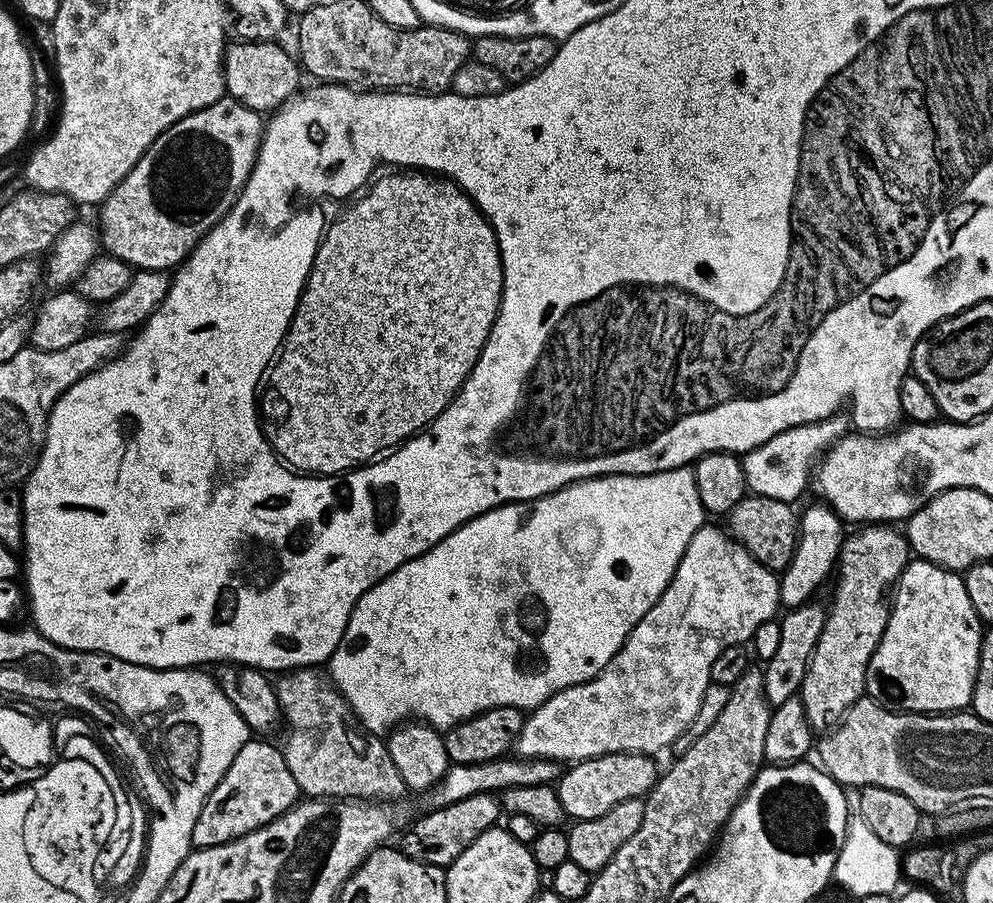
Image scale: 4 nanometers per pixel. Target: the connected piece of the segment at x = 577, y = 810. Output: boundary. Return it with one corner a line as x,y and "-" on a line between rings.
611,752
605,756
599,756
593,760
582,760
571,765
572,768
561,775
555,785
558,798
562,802
562,810
565,817
573,821
586,818
598,818
598,814
606,814
610,806
618,806
618,802
626,802
626,798
644,798
656,787
658,779
658,767
651,755
642,752

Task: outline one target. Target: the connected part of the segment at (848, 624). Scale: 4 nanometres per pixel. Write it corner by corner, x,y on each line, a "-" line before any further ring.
869,524
853,531
856,533
853,536
851,533
840,548
838,575
835,577
836,597
832,605
827,605
828,617
798,693
814,730
835,728
850,706
865,695
866,670
886,630
890,593
910,559
907,535
896,528
899,527

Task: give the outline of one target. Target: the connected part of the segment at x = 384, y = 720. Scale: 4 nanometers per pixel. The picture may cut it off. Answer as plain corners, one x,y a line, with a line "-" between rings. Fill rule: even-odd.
688,466
671,468
665,472
651,472
649,476
593,476
591,480
578,480
575,484
567,484
566,487
559,488
556,492
551,492
549,496
540,496
537,500
517,500
514,504
503,504
500,508
491,508
488,512
484,512
470,522
466,522
458,530
451,532
446,538
442,538
442,542
438,542
433,548
426,550
418,558
398,566
398,570
394,570
386,578
382,578
382,582
370,586
370,590
366,590
366,594
362,594
362,598
356,600
354,610
350,614
350,622
346,622
346,630
342,634
342,642
338,642
334,654
326,665
327,675
332,683
336,685
336,689
344,695
346,702
352,708
352,713
358,717
361,724
368,731
377,734
387,733
389,730
411,721
413,718
430,724
437,730
447,730
454,727
455,724
460,724
464,720
470,720
472,717
478,716
481,712
491,708
510,706
511,708
519,708
521,710
534,709
542,702
549,700
554,694
558,694
570,686
585,684
588,680
593,680
599,672
604,671
604,667
608,665
610,658
614,658
614,654
618,654
618,650
626,642
630,630
634,630
634,626
638,626
638,622
642,622
646,610
650,610
650,606
654,606
654,602
658,602
658,598
662,598
666,586
670,586
670,578
674,578
674,570
678,570
678,562
682,558
682,554
686,554
686,546
690,546
690,538
694,538
694,534
705,523
704,519
706,519
706,513
702,502
698,498
698,486
694,482
692,468

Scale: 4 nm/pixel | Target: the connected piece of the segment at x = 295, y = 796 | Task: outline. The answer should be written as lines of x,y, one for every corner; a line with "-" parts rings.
245,739
242,750
234,754
234,762
226,766
226,774
222,774
218,786
210,790
198,814
198,822
194,822
193,849
218,846
242,838
274,822
301,799
300,787
298,782
294,782
294,774
290,774
290,766
286,766
283,751
268,740
271,739

